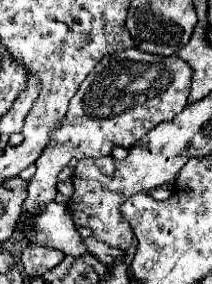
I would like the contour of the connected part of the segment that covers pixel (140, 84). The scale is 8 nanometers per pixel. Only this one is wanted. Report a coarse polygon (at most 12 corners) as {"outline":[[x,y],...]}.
{"outline":[[131,48],[105,56],[35,162],[23,216],[71,158],[131,148],[187,106],[193,70]]}

